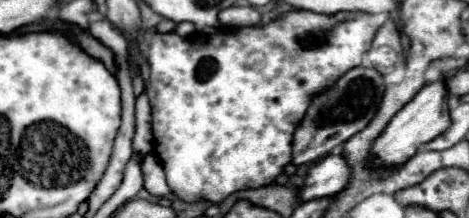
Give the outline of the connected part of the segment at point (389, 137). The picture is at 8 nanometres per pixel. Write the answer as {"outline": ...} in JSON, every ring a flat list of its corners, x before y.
{"outline":[[444,76,436,82,426,84,414,100,410,100,386,126,386,130,382,132,382,136,374,142,372,152,374,152,374,164,376,166,398,166,404,164,410,156,416,154,416,150,420,148,420,144,426,144,430,140,434,140,436,136,440,136,442,132,446,132,446,128,450,128,452,118,450,118,450,110,446,104,448,92,446,92,446,80]]}

